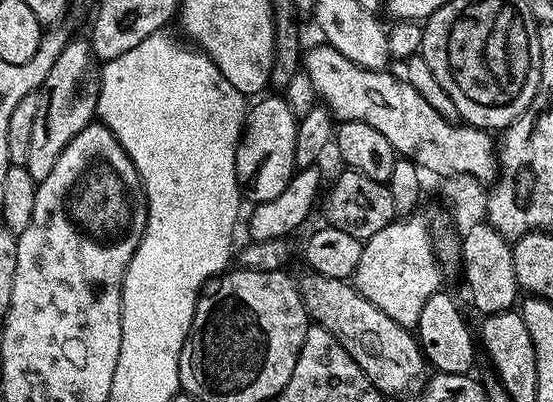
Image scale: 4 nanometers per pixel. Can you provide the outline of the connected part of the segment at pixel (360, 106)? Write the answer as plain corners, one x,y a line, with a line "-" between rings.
326,45
306,52
305,70
309,81
313,81
316,96
336,120
373,125
396,153
414,161
424,172
432,171
439,179
471,174
484,185
498,179
498,152
492,134
484,128
452,123
441,117
441,113
398,74
390,75
387,69
365,69

